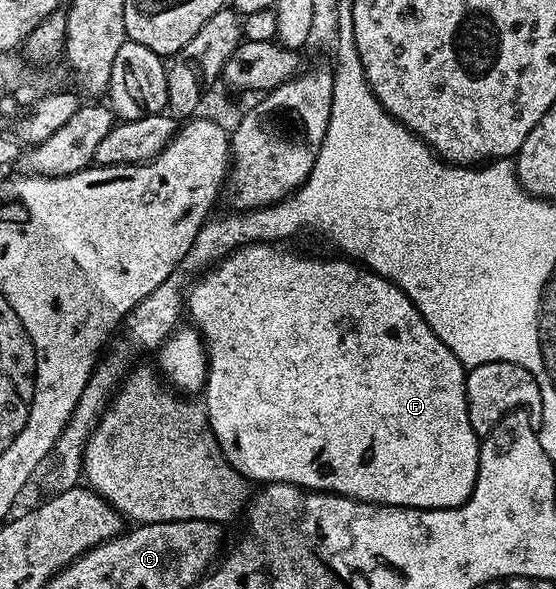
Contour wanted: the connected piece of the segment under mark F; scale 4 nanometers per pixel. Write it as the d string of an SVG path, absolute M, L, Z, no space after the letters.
M258 239L226 252L220 261L204 270L188 286L187 313L193 316L192 324L201 334L207 350L203 404L209 414L209 426L217 437L223 456L250 482L286 481L288 485L299 485L310 491L339 493L379 505L453 509L473 493L481 468L482 442L473 429L469 414L466 366L443 344L437 330L426 323L425 316L398 285L394 285L388 277L381 277L341 257L308 257L305 253L296 253L281 245L268 245L264 239Z

